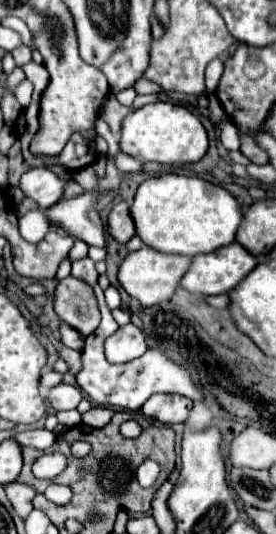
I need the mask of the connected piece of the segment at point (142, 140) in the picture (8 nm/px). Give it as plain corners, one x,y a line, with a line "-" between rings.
157,101
151,105
145,105
137,111
131,111
123,121
121,131
121,151
145,161
157,161
157,163
193,163
201,161
203,155
209,149
209,137
207,129
199,121
197,115
193,115
187,107
175,105
169,101

